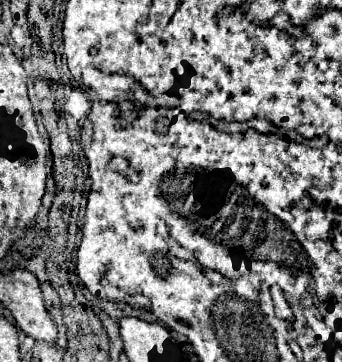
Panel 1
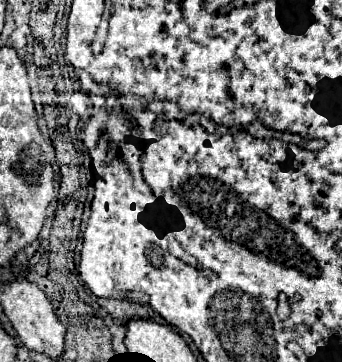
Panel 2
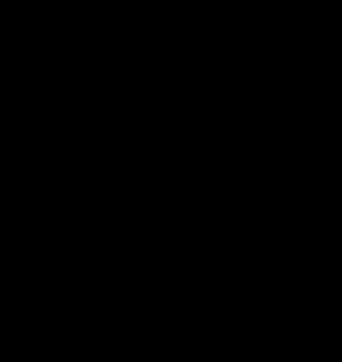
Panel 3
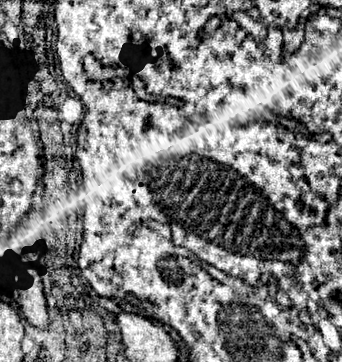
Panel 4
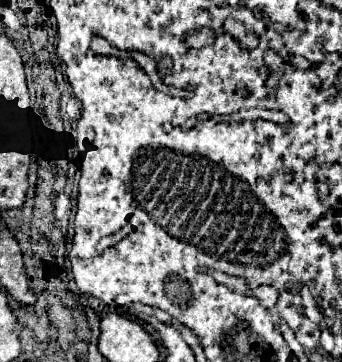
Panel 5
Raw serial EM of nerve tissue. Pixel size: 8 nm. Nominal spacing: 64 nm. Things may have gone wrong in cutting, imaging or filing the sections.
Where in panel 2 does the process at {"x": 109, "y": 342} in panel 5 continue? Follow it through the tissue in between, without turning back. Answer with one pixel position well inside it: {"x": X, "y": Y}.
{"x": 158, "y": 353}

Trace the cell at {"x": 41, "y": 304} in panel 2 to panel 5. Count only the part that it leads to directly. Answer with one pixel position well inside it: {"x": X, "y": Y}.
{"x": 2, "y": 259}

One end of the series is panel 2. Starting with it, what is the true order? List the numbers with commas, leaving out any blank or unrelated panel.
2, 1, 4, 5

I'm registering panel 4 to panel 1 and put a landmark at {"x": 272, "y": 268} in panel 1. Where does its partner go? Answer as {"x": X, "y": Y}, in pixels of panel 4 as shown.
{"x": 276, "y": 265}

